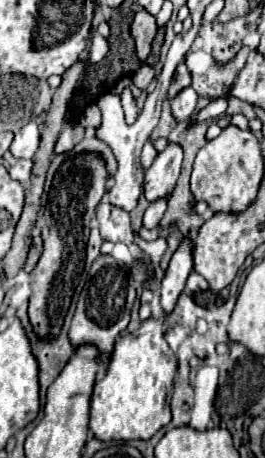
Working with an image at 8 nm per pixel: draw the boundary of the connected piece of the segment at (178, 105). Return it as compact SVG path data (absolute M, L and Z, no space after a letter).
M186 87L182 89L174 99L172 99L172 115L176 121L184 121L186 117L192 115L192 111L196 109L196 101L198 101L198 95L192 87Z

